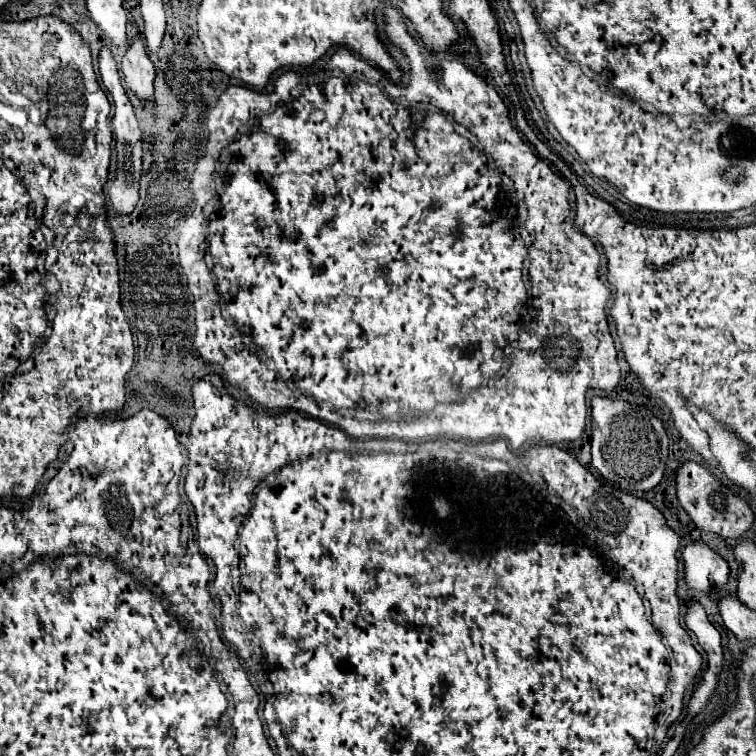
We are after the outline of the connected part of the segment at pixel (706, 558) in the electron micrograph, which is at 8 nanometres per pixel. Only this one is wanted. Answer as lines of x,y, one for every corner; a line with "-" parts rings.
691,543
683,549
681,555
685,561
685,581
693,591
705,593
715,587
729,585
727,561
715,551
711,551
705,543

